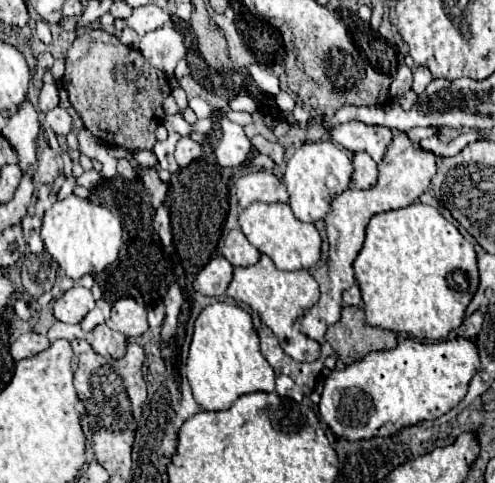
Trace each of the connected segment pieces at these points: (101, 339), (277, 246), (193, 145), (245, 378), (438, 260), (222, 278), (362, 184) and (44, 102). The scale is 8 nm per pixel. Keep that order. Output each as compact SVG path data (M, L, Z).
M102 323L102 325L98 325L98 327L90 333L90 345L92 345L92 349L94 349L96 353L100 353L100 355L104 355L104 357L120 359L120 357L124 357L124 353L126 353L128 339L126 339L120 331L116 331L116 329L108 327L106 323Z
M252 203L240 213L240 227L250 245L268 255L282 271L310 269L320 259L322 239L312 223L298 221L286 203Z
M184 137L184 139L178 141L174 155L176 155L178 165L186 167L190 161L194 161L194 159L198 159L202 155L202 145L192 141L192 139L188 139L188 137Z
M232 303L208 305L194 325L194 337L186 363L188 381L196 403L206 411L228 409L246 393L274 393L274 371L260 353L258 333L250 315Z
M412 203L404 209L378 213L366 227L366 241L354 261L356 283L362 289L366 321L394 333L408 333L416 339L446 339L464 321L466 307L478 291L478 263L474 245L430 205Z
M214 257L196 277L194 289L206 297L222 297L232 281L234 267L222 257Z
M364 151L360 153L354 153L354 159L352 159L352 165L354 165L354 173L352 173L352 185L356 189L370 189L374 183L376 183L376 163L372 161L372 157Z
M44 83L44 87L40 89L40 95L38 95L38 105L44 113L58 107L58 89L54 83Z

